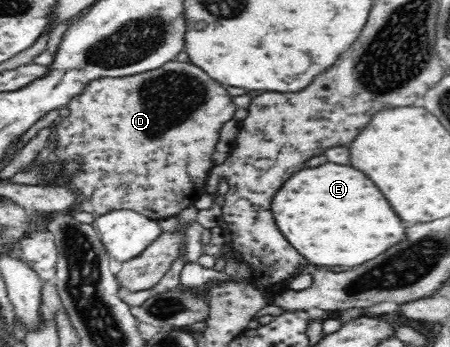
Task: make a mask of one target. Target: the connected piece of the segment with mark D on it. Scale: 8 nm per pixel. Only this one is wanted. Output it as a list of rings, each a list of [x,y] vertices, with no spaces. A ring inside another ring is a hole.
[[[171,60],[170,62],[163,64],[160,68],[156,68],[152,71],[148,72],[141,72],[132,76],[123,76],[118,78],[99,78],[98,80],[93,80],[92,82],[89,82],[89,85],[82,91],[81,95],[76,95],[69,103],[67,108],[70,109],[70,114],[67,118],[61,119],[57,121],[53,125],[53,135],[52,138],[56,139],[56,144],[54,146],[54,151],[52,153],[52,159],[56,160],[58,162],[60,173],[62,173],[62,177],[64,177],[64,182],[67,182],[68,188],[73,190],[79,190],[80,194],[75,194],[78,196],[78,200],[87,200],[90,202],[92,206],[92,212],[104,215],[108,214],[108,212],[112,212],[112,210],[122,210],[122,208],[127,208],[128,210],[134,210],[136,212],[139,212],[140,214],[143,214],[144,216],[147,216],[148,218],[151,218],[152,220],[157,221],[160,218],[170,218],[170,216],[177,215],[179,212],[182,212],[184,209],[193,208],[194,203],[202,194],[206,193],[206,183],[210,174],[210,171],[212,170],[212,167],[214,167],[214,163],[212,163],[212,152],[214,152],[214,146],[216,146],[216,142],[218,142],[218,134],[220,134],[220,128],[224,126],[225,122],[228,122],[228,120],[232,120],[234,116],[235,110],[238,108],[238,106],[234,105],[232,103],[232,97],[228,96],[228,91],[224,90],[224,86],[222,84],[218,84],[216,80],[212,80],[206,72],[202,72],[198,66],[194,66],[194,64],[190,64],[189,62],[178,62]],[[70,163],[78,163],[78,170],[74,170],[72,174],[69,174],[67,172],[67,166]]]

